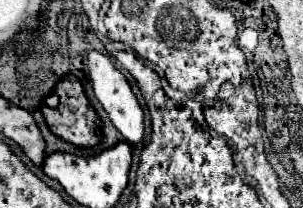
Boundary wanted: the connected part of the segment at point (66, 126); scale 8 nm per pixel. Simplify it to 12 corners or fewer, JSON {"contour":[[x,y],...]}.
{"contour":[[76,76],[54,86],[42,104],[52,134],[80,148],[102,140],[102,120]]}

